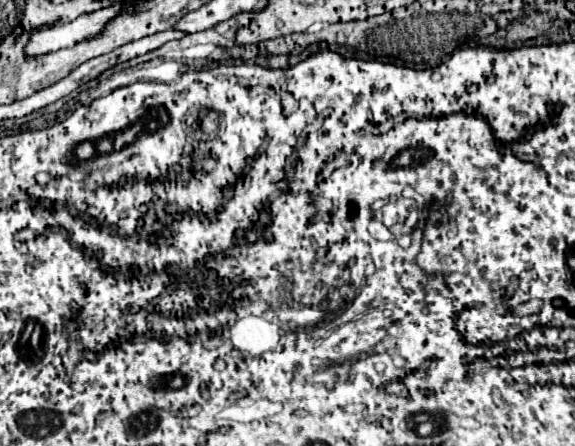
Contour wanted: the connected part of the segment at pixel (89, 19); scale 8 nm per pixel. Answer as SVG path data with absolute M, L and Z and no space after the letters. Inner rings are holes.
M120 5L108 7L108 9L100 9L96 13L88 13L82 15L70 23L58 25L58 27L50 27L44 31L38 31L30 37L28 47L26 47L26 55L34 57L34 55L44 55L50 51L58 51L64 47L72 47L78 41L96 37L102 27L120 11Z

